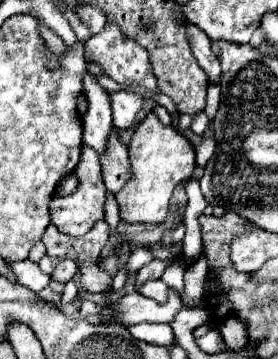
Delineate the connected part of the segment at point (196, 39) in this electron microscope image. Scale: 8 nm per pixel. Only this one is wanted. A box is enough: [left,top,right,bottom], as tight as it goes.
[187,24,221,82]

